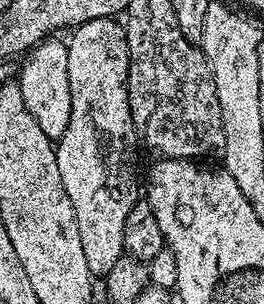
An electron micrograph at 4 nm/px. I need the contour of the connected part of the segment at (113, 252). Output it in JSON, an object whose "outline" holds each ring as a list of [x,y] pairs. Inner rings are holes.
{"outline":[[[104,16],[72,29],[67,40],[67,78],[71,82],[71,122],[56,141],[59,178],[63,178],[63,190],[71,198],[75,210],[75,222],[79,226],[79,242],[83,242],[83,254],[94,277],[103,278],[119,262],[125,252],[123,226],[131,206],[139,198],[137,192],[137,148],[139,137],[133,126],[129,105],[129,47],[124,23]]]}

